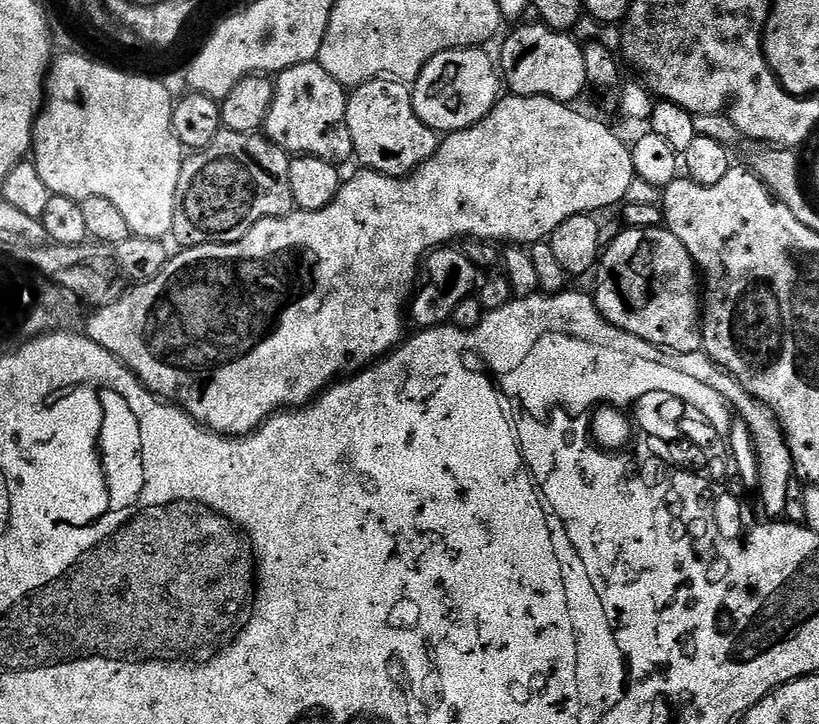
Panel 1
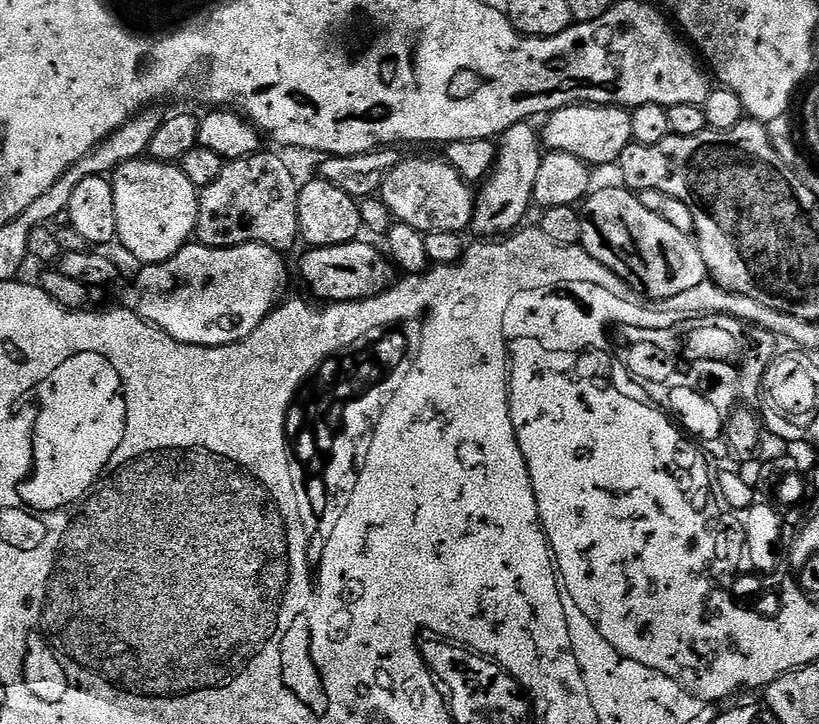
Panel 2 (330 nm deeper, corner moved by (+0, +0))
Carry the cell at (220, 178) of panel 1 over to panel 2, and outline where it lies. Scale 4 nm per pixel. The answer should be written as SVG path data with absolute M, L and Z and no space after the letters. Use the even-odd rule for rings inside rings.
M261 150L253 156L229 160L222 174L199 193L200 209L195 239L206 247L236 247L244 243L268 244L285 250L300 236L296 176L280 156Z

